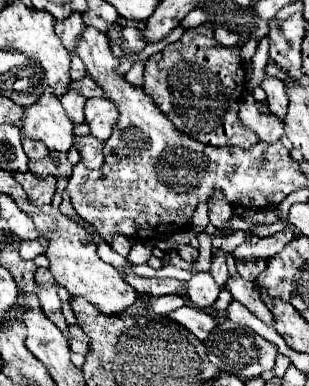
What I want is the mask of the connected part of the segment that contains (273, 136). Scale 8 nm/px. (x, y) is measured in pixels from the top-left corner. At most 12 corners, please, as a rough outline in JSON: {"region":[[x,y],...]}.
{"region":[[250,96],[240,100],[238,116],[262,142],[274,144],[284,124],[260,114]]}

